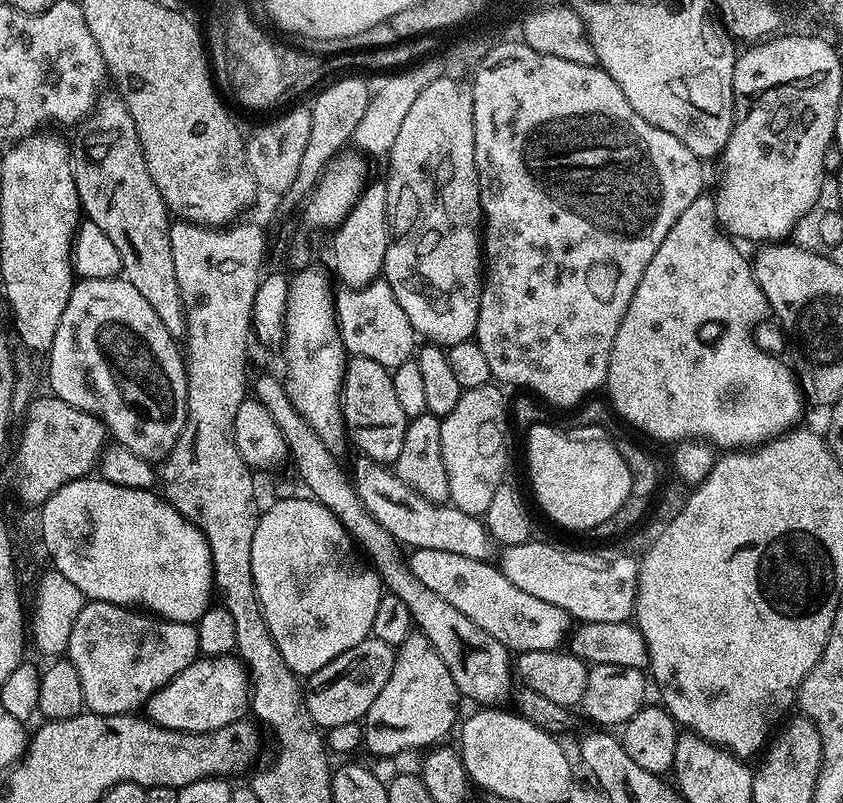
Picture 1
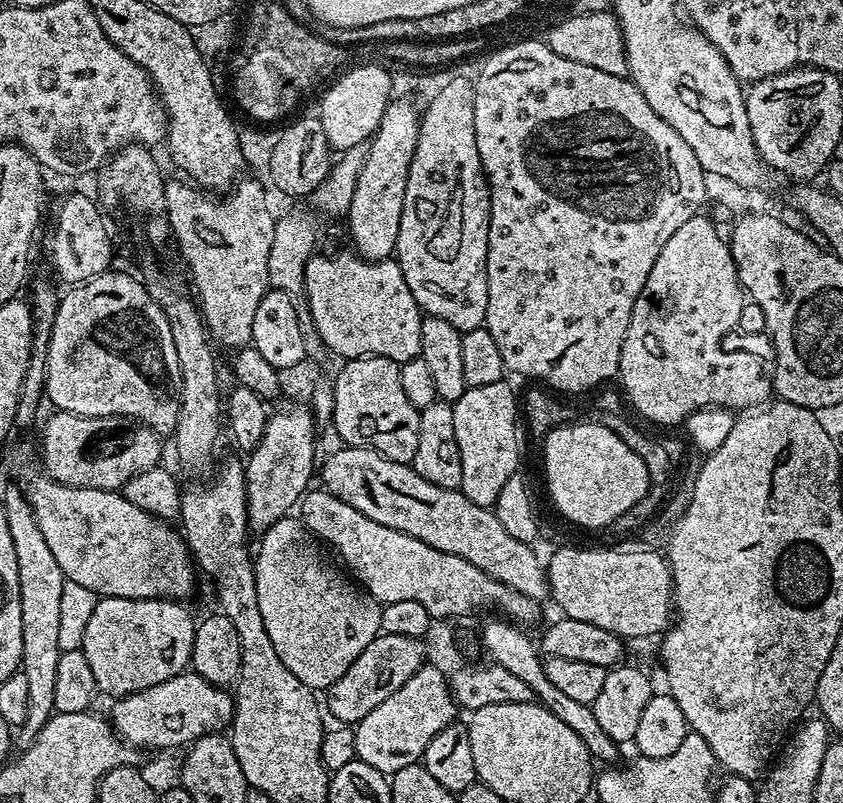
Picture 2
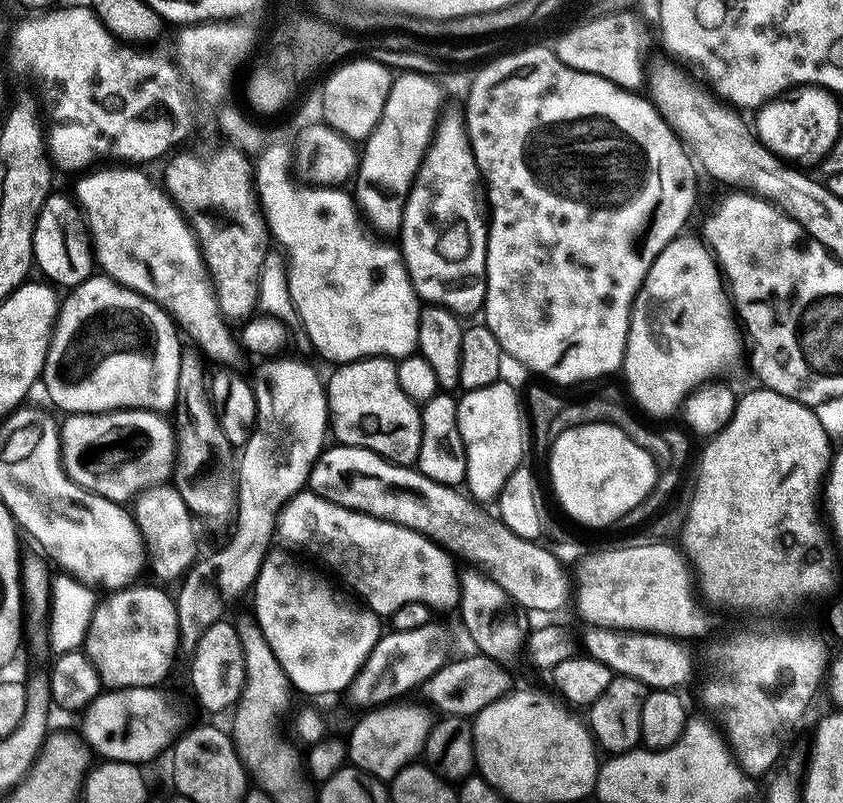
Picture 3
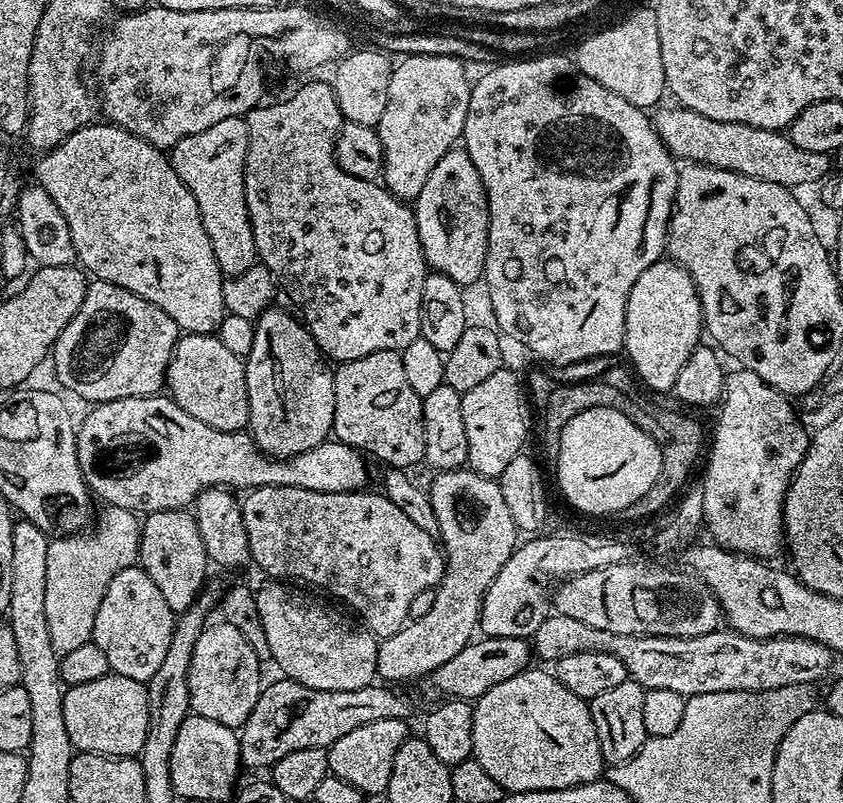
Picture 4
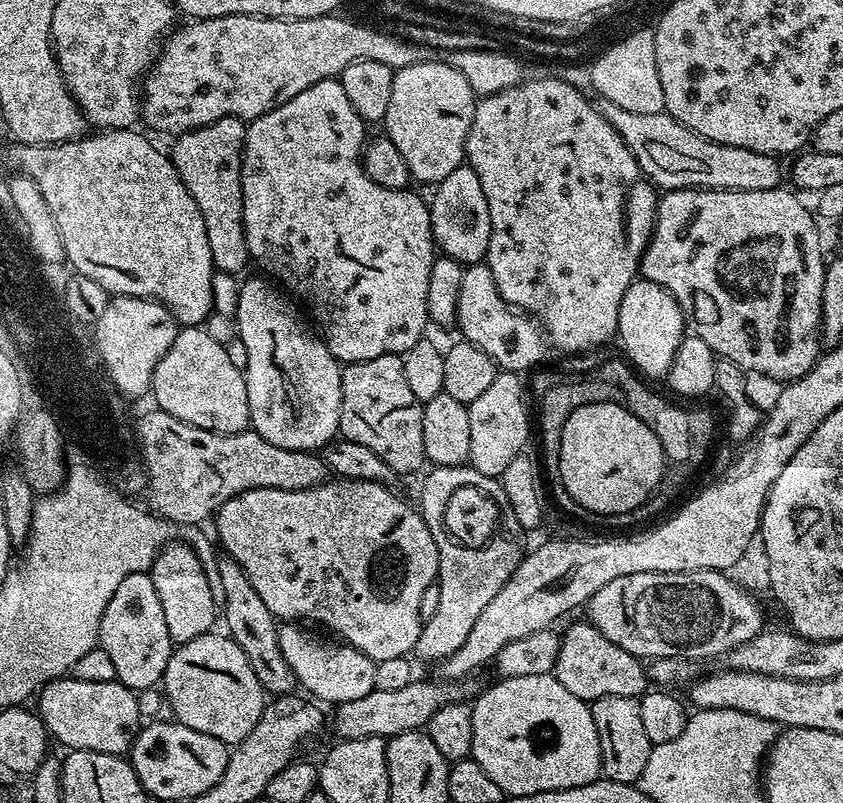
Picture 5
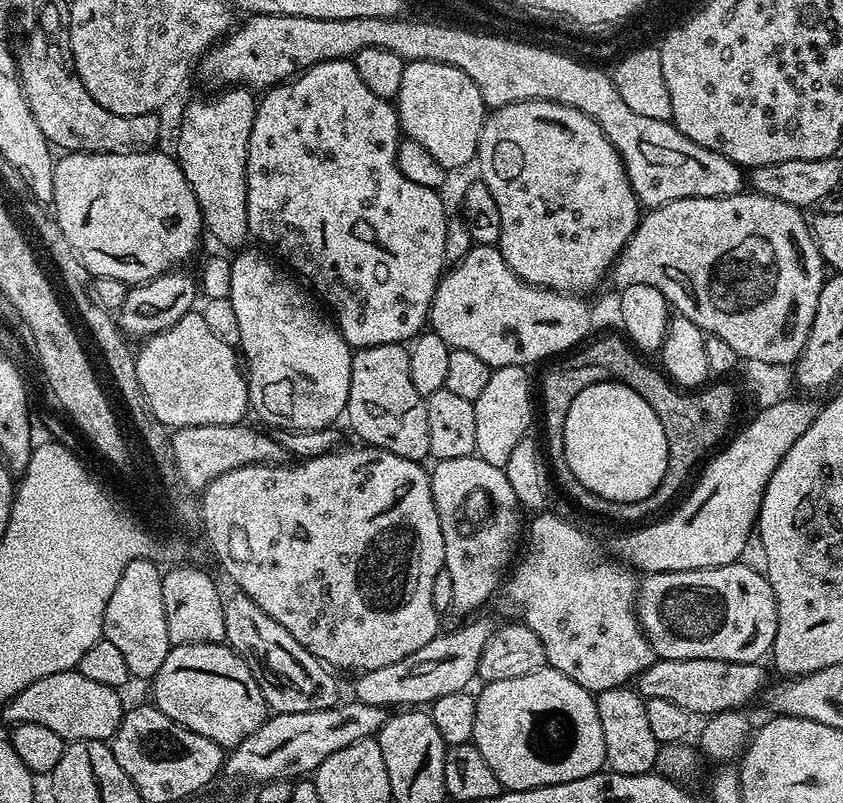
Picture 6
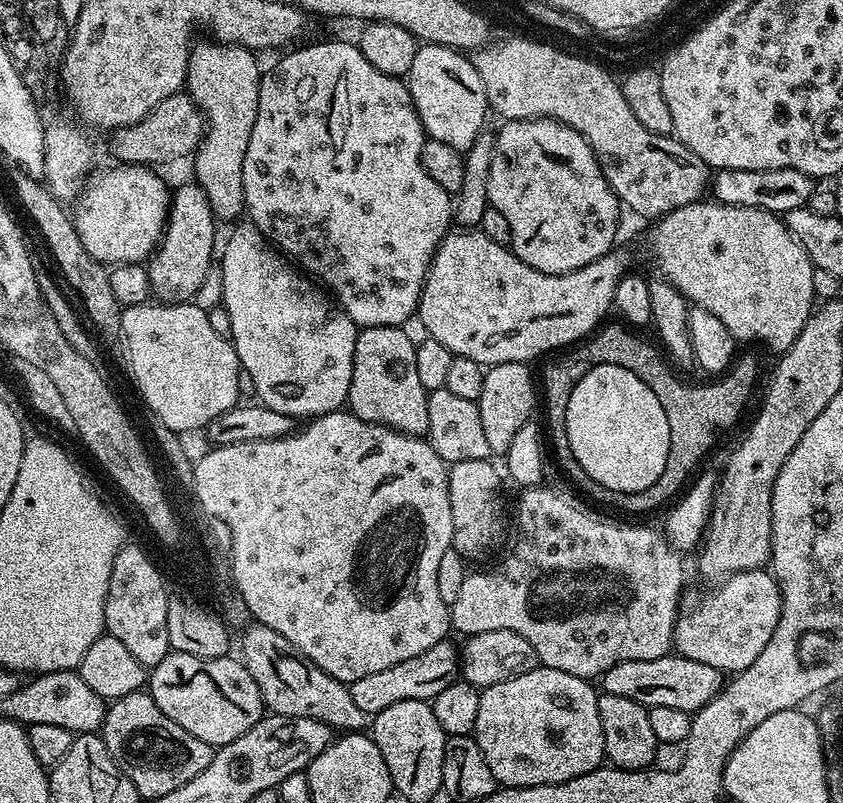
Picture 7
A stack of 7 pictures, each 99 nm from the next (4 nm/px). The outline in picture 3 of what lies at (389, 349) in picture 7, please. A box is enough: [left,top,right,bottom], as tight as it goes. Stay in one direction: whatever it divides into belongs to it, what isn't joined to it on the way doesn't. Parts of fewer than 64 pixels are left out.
[327,356,422,465]

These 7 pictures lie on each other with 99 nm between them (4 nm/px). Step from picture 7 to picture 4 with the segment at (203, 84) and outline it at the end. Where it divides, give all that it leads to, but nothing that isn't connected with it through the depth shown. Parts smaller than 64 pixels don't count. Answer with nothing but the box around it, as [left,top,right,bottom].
[170,116,258,278]

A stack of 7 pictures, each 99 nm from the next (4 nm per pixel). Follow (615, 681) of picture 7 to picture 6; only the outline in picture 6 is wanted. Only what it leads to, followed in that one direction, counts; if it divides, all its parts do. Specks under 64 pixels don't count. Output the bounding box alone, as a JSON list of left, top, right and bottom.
[634,658,764,718]

